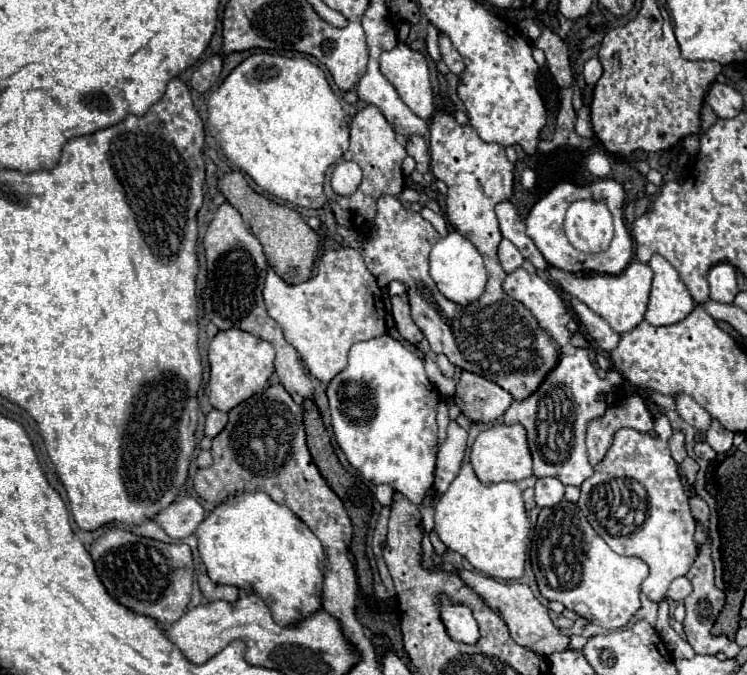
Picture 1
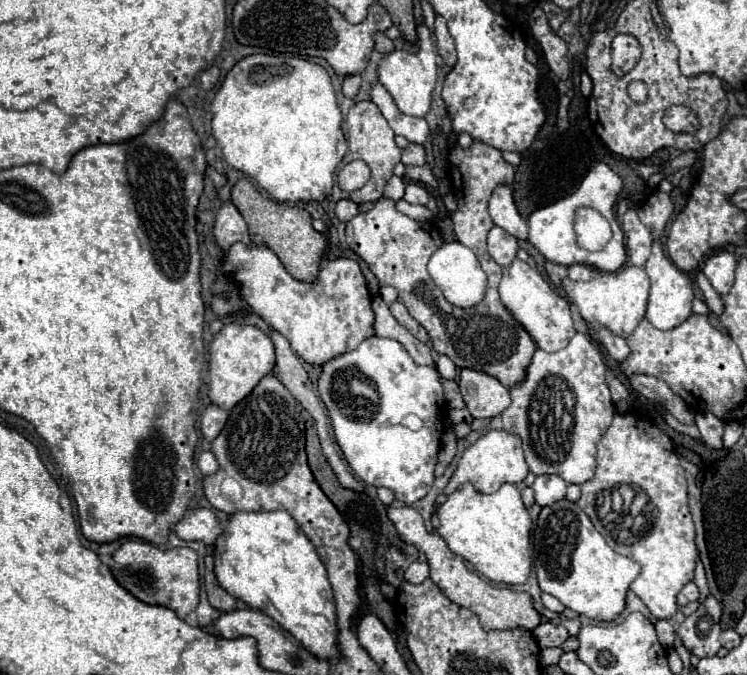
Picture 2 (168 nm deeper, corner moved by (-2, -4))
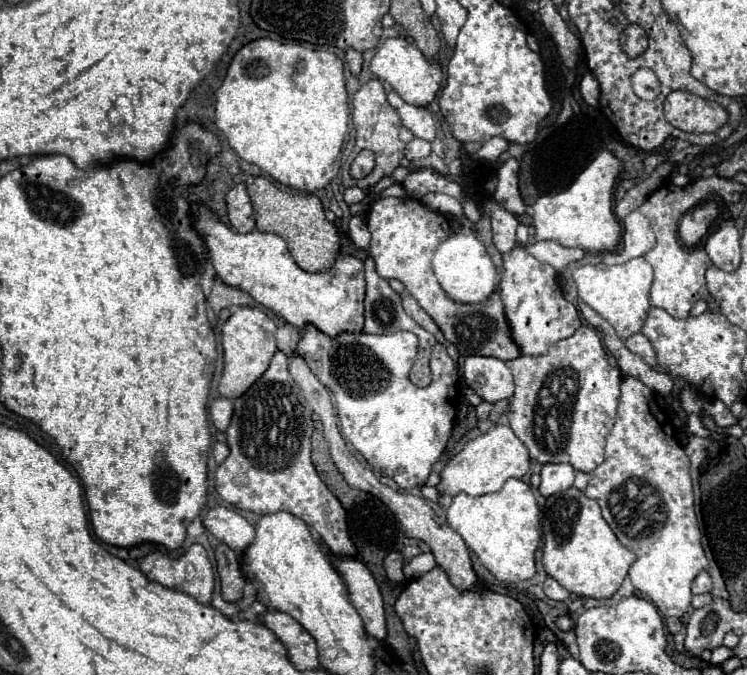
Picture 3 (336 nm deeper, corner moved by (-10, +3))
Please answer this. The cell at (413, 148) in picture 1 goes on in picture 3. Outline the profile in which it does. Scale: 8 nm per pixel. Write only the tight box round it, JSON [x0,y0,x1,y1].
[406,139,430,161]

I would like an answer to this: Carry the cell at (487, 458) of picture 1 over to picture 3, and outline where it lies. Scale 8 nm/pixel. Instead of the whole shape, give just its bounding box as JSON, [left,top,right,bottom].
[436,425,530,495]

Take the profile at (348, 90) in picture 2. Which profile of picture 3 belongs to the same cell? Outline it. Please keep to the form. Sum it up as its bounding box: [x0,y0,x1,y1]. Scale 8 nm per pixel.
[346,47,362,75]

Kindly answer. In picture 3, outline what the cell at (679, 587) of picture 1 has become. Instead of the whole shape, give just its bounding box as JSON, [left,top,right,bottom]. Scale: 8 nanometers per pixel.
[692,571,712,593]

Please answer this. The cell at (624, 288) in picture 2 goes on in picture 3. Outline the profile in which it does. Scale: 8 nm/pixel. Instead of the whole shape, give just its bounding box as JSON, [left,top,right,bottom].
[572,257,652,341]

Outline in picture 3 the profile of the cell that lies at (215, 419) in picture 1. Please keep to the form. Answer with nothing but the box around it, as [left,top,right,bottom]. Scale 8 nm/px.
[210,397,232,431]

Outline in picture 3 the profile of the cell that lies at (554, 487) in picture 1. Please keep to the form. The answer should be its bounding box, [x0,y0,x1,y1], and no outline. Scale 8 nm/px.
[538,463,576,497]

